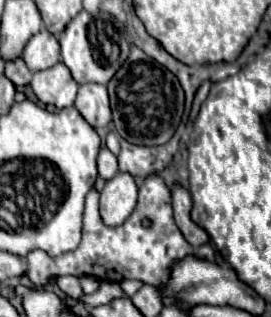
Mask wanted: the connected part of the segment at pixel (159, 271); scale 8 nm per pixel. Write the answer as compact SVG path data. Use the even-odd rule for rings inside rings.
M147 176L143 186L139 188L139 200L135 212L127 218L125 224L117 228L107 228L99 216L99 194L93 188L85 198L85 212L83 212L83 240L77 250L65 252L57 258L47 256L41 250L35 250L27 256L27 276L37 286L43 288L49 280L57 280L59 276L95 276L97 280L107 282L121 282L125 278L141 280L143 284L157 286L167 280L169 268L175 260L193 254L195 248L189 246L181 230L173 220L171 208L171 190L159 176ZM143 220L149 220L149 226L143 226Z

